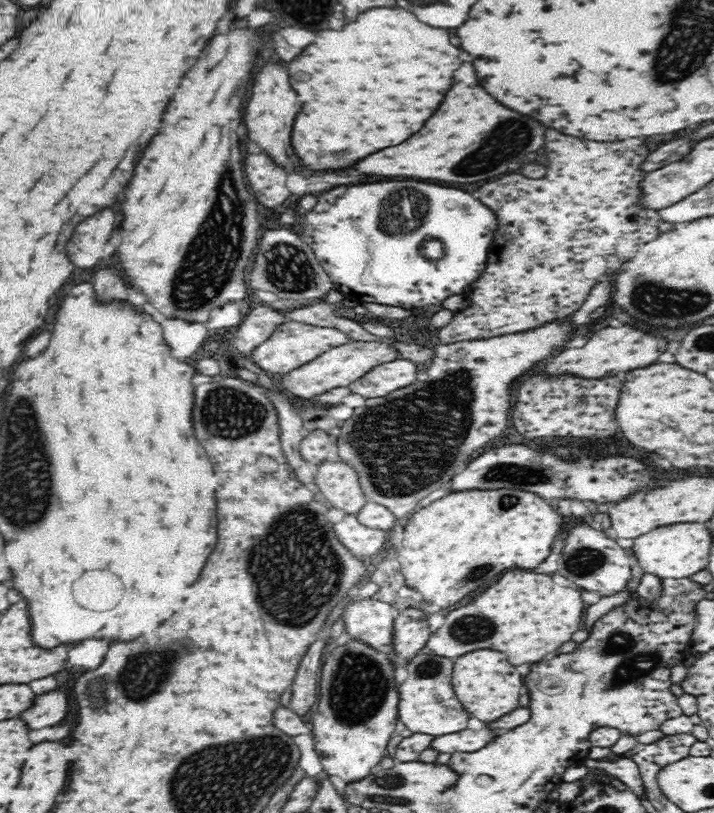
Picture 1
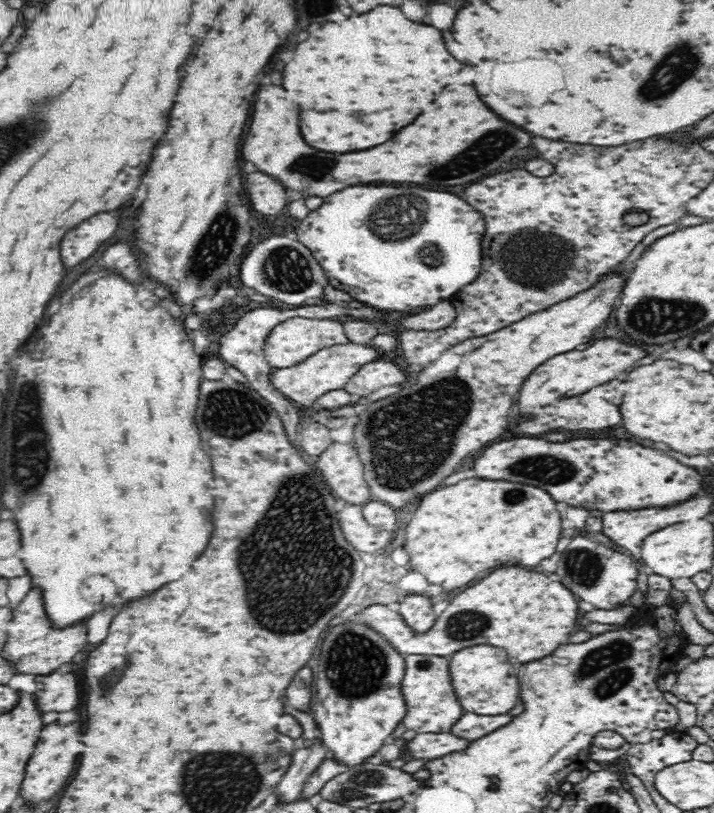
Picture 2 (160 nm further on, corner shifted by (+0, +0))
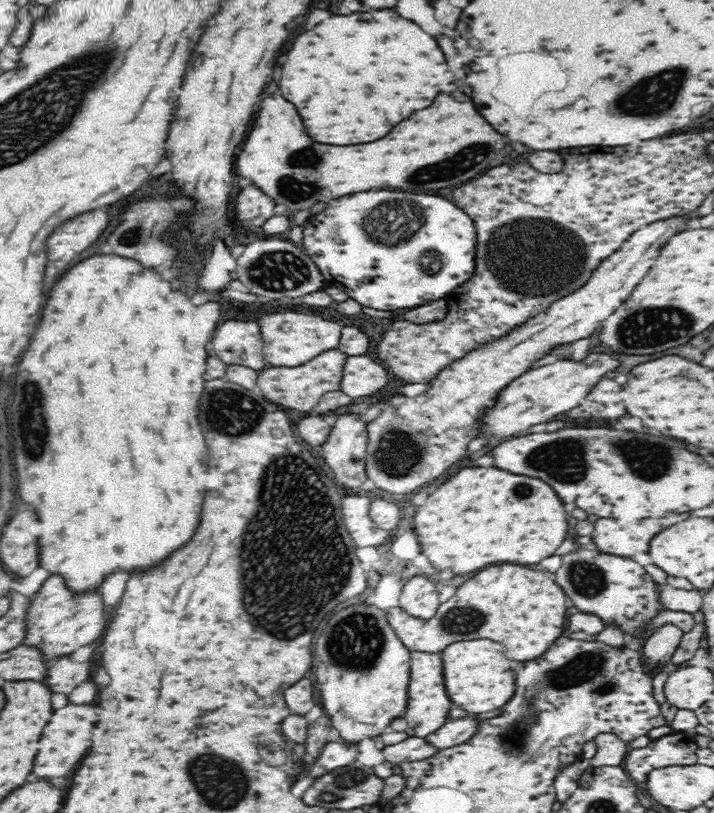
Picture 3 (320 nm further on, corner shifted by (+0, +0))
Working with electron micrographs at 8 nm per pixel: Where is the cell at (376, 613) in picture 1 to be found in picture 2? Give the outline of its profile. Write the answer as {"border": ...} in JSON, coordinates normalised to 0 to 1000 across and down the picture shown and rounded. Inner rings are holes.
{"border":[[[723,696],[697,699],[669,718],[640,731],[597,777],[573,772],[562,755],[543,749],[542,744],[518,744],[506,755],[506,763],[538,782],[563,806],[629,809],[636,802],[664,792],[689,792],[706,797],[717,817],[734,817],[768,807],[801,777],[807,777],[810,765],[810,745],[793,721],[768,713],[768,708],[756,704],[742,704]]]}

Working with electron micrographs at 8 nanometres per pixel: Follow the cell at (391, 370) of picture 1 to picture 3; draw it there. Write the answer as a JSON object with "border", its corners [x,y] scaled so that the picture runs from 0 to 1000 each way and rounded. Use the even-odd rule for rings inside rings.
{"border":[[[518,435],[486,438],[483,453],[479,454],[476,481],[492,491],[515,487],[541,475],[543,460],[529,443]]]}

